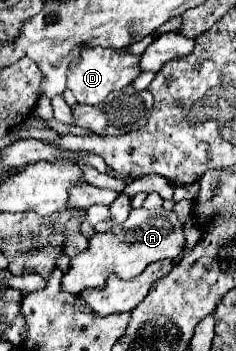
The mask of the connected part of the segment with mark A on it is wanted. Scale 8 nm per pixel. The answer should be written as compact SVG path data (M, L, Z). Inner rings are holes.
M137 208L131 210L129 218L123 224L115 224L109 232L95 232L95 236L89 238L87 250L73 256L69 260L69 268L61 278L63 292L69 294L81 294L85 288L103 288L103 282L109 276L119 278L131 278L143 272L151 262L163 260L163 258L177 258L185 248L185 236L183 236L183 224L173 212L167 212L163 208L157 210L145 210Z

